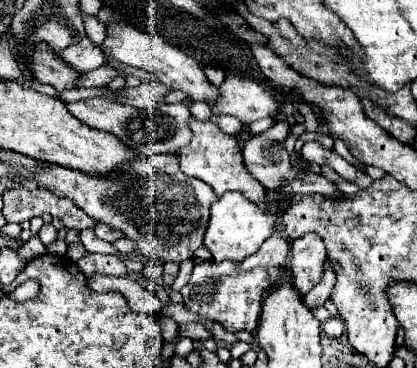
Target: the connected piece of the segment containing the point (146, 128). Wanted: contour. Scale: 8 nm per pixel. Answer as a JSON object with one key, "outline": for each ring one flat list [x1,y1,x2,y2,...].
{"outline":[[93,97,77,103,69,103,67,109,81,121,93,129,107,131,121,139,135,155,155,155,155,153,175,153,177,149,189,145,191,129,189,129,189,107,185,103,165,103,163,111,159,107,153,109,135,109,129,105,121,105,109,101,105,97]]}

